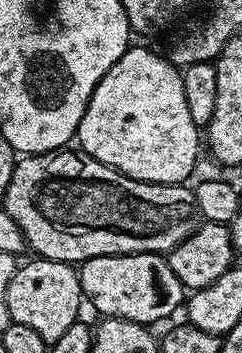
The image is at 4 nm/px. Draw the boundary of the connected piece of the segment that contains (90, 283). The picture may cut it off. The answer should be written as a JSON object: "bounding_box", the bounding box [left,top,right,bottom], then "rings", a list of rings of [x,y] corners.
{"bounding_box":[78,253,186,327],"rings":[[[127,253],[126,255],[98,255],[94,259],[86,259],[85,261],[79,262],[78,272],[80,274],[80,292],[88,301],[93,305],[94,308],[100,312],[101,318],[105,317],[121,317],[123,321],[133,321],[139,325],[147,325],[149,327],[155,326],[155,321],[164,321],[176,308],[183,306],[186,301],[186,290],[182,282],[178,279],[178,275],[174,275],[174,271],[170,271],[170,263],[168,262],[167,256],[159,253]]]}

